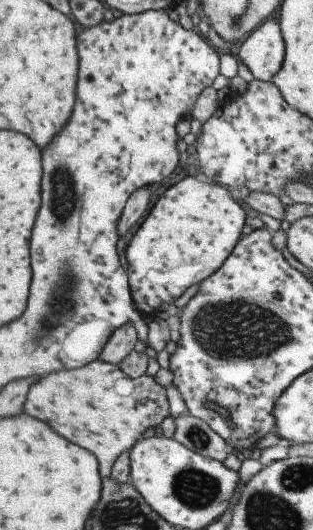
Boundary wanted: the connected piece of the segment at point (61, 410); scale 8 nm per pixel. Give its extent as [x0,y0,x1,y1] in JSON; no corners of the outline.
[24,360,168,478]

